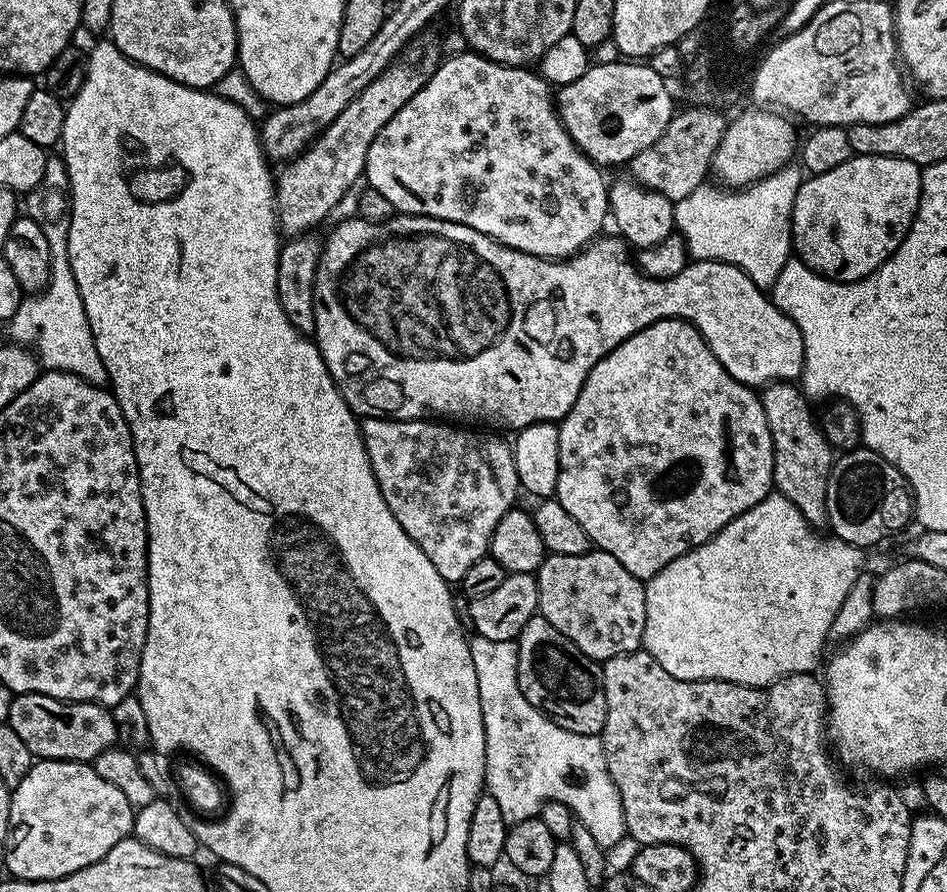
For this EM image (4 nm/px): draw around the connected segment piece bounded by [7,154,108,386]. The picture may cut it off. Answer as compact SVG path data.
M49 155L42 182L38 182L38 186L34 186L34 190L23 197L22 208L26 215L38 222L38 226L42 226L42 234L46 234L46 242L50 242L52 269L44 291L21 299L18 310L7 325L12 335L9 337L15 343L32 349L45 369L69 372L91 384L107 385L106 366L98 354L98 346L94 346L94 334L86 318L86 306L82 306L82 294L78 294L74 270L70 270L68 231L72 210L68 168L59 155Z

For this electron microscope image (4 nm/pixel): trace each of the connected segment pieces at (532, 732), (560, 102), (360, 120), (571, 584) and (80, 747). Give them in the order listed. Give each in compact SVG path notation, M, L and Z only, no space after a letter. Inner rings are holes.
M515 640L494 642L490 645L490 651L492 664L477 662L474 666L474 674L478 674L478 698L482 702L482 722L486 734L484 787L487 795L498 798L498 806L509 826L531 816L539 816L548 800L562 802L577 821L585 824L600 847L608 849L614 846L626 835L626 829L620 795L606 766L603 739L600 736L562 730L562 726L552 721L551 716L539 712L530 706L530 702L526 702L526 694L522 694L518 686L518 650Z
M618 58L609 64L593 63L586 70L586 74L582 74L582 78L574 78L574 82L559 85L554 103L570 138L597 166L627 165L639 152L646 150L646 146L658 142L658 138L672 120L674 107L672 108L672 96L668 93L668 88L669 81L654 74L654 70L646 62L625 62Z
M420 38L413 40L396 57L395 63L391 64L381 76L374 78L374 82L370 82L370 86L366 86L366 90L362 90L362 94L358 94L358 98L354 98L354 102L350 102L350 106L346 106L346 110L342 110L342 114L338 114L338 118L334 118L334 122L330 122L330 126L319 133L309 147L281 167L284 169L278 172L274 183L276 185L278 228L285 237L291 238L311 233L315 229L312 227L322 223L343 202L344 195L352 187L354 187L353 189L357 187L356 179L364 176L366 154L370 150L374 138L378 138L382 126L386 126L386 122L390 122L390 118L394 118L394 114L398 114L398 110L402 110L402 106L406 106L406 102L410 102L410 98L414 98L414 94L418 94L418 90L422 90L422 86L428 82L428 77L438 67L435 42L423 40Z
M589 550L582 554L548 554L534 573L538 582L538 612L554 626L562 630L582 654L591 660L606 661L627 652L641 651L646 630L646 594L644 584L614 554L599 550Z
M21 692L13 695L10 714L6 722L22 737L22 742L26 742L26 746L30 746L33 757L40 760L95 762L98 754L113 747L118 740L116 717L103 704L91 704L85 700L59 700L53 696L44 696L40 692Z

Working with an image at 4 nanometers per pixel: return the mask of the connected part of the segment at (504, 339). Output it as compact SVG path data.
M393 214L389 220L382 222L372 222L370 220L361 220L353 218L353 220L344 220L332 233L329 234L328 240L323 241L320 250L320 263L316 266L316 281L314 282L314 322L316 323L316 331L314 339L318 350L322 354L322 358L326 362L326 370L330 374L330 378L334 378L336 389L343 394L344 401L352 407L352 411L357 417L367 418L369 416L383 416L394 420L423 420L428 417L436 418L456 418L452 416L469 416L472 420L488 420L487 427L492 430L504 430L500 428L512 428L511 430L519 430L530 426L531 424L550 424L563 420L569 410L574 406L574 402L578 398L578 394L582 390L582 386L586 382L586 378L590 374L590 370L594 370L594 366L600 361L603 356L610 354L610 350L614 350L626 338L630 338L638 330L642 330L646 326L650 326L659 320L687 320L689 324L696 327L702 334L704 341L710 346L710 350L714 354L714 358L718 358L718 362L722 362L722 366L726 366L728 373L735 380L747 384L749 386L763 386L769 382L777 380L795 381L797 377L804 371L804 343L802 342L802 334L798 330L798 326L789 316L782 314L782 310L778 310L778 306L772 303L771 299L766 295L765 289L762 289L755 284L746 272L743 272L738 266L727 264L721 260L692 260L678 274L674 274L674 278L650 278L645 272L640 271L636 267L633 257L630 255L630 248L627 243L619 235L611 234L601 235L599 238L592 241L586 247L581 248L575 256L561 258L559 260L545 260L543 256L535 256L534 254L526 254L517 248L506 246L502 242L498 242L494 238L490 238L486 234L482 234L478 230L474 230L470 226L462 226L458 222L450 222L449 220L439 220L438 218L430 218L429 216L410 216L407 214Z

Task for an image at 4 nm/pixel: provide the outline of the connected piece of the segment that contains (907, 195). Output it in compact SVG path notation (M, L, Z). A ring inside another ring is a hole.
M853 154L826 174L809 175L792 207L795 255L819 276L849 284L870 275L898 250L920 205L921 165L897 156Z

